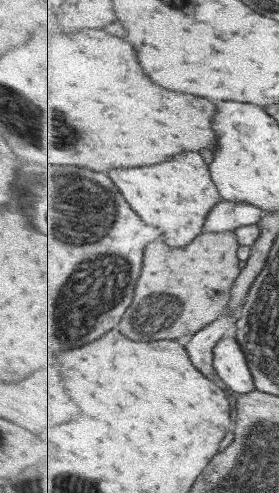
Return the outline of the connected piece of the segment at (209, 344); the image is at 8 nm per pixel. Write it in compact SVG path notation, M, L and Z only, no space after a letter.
M229 312L213 321L211 325L199 330L185 345L193 364L199 368L207 378L215 378L214 350L221 342L227 328L236 325L239 320L238 312Z

